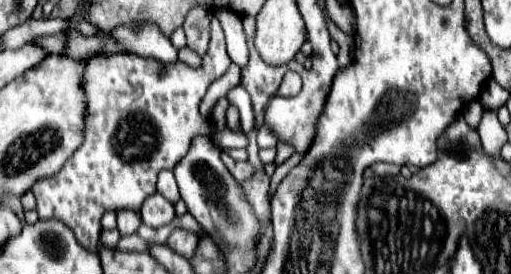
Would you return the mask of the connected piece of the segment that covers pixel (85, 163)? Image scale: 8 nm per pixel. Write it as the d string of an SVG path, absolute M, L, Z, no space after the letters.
M219 21L211 23L211 43L207 55L203 57L203 65L193 69L183 61L163 63L153 57L139 57L135 53L97 53L85 63L83 73L83 89L85 89L85 129L83 129L83 145L67 159L63 169L53 177L37 179L31 187L37 199L37 213L39 219L59 219L63 221L79 239L85 249L97 251L99 231L101 231L101 217L105 211L119 211L131 209L139 211L143 201L155 193L157 173L161 169L173 169L179 159L185 157L189 151L191 139L199 133L213 133L213 127L201 119L199 103L207 91L207 87L227 73L229 65L225 37Z

